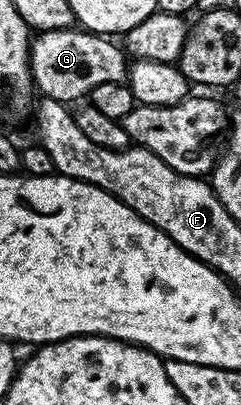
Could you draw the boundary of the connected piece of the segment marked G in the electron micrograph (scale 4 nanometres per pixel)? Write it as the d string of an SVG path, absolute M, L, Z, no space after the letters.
M78 27L41 30L31 40L30 45L30 74L33 86L39 89L42 97L56 99L68 105L71 104L70 101L87 98L92 90L103 83L124 83L129 73L128 57L119 44L117 46L111 41L113 40L107 36L93 34Z

